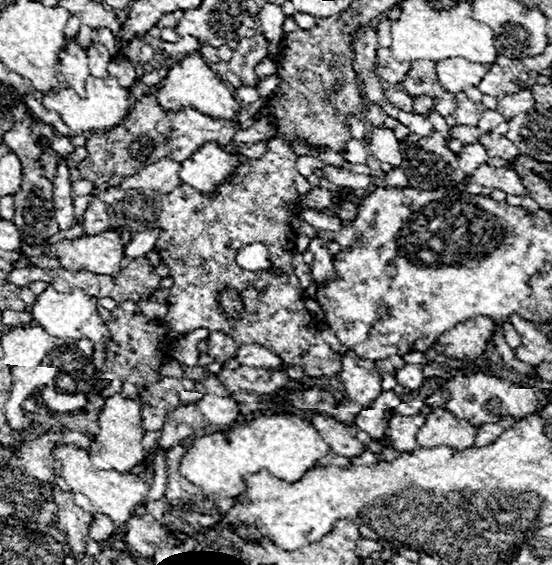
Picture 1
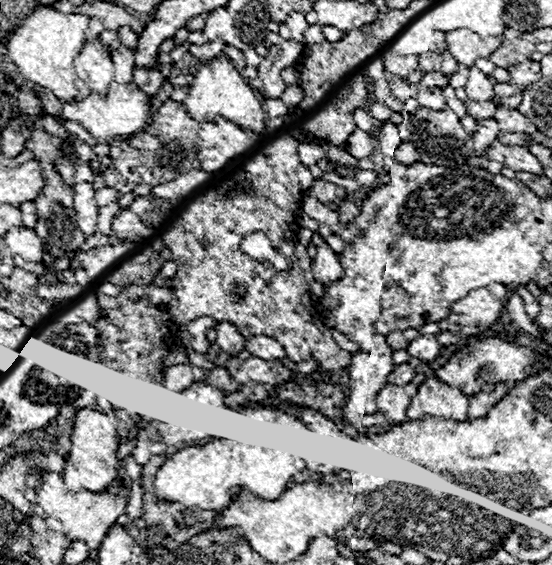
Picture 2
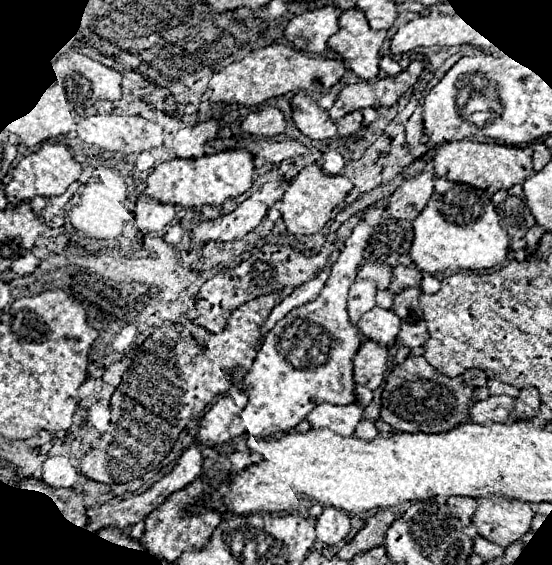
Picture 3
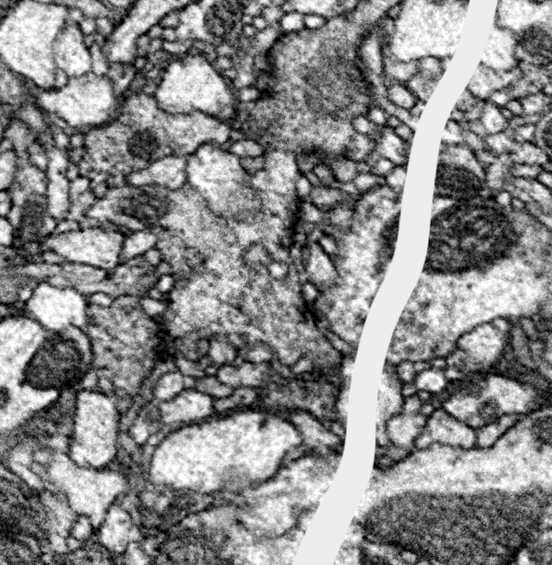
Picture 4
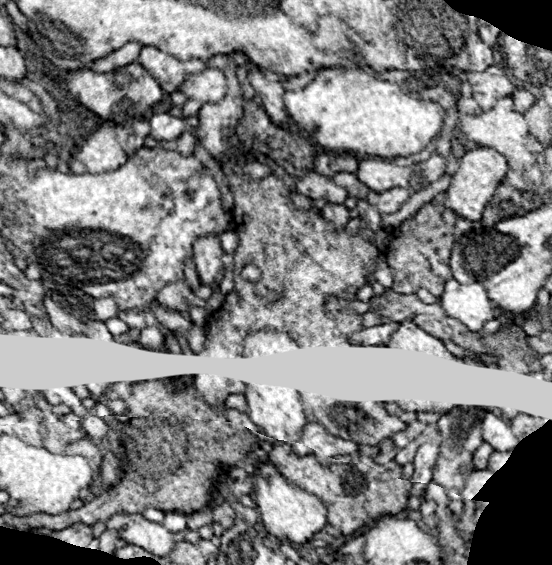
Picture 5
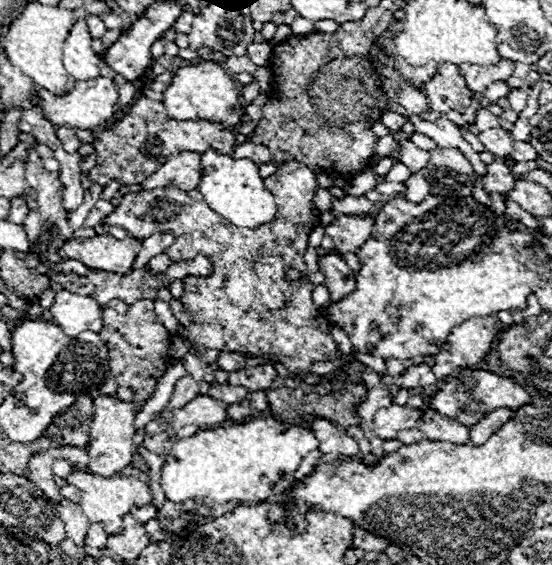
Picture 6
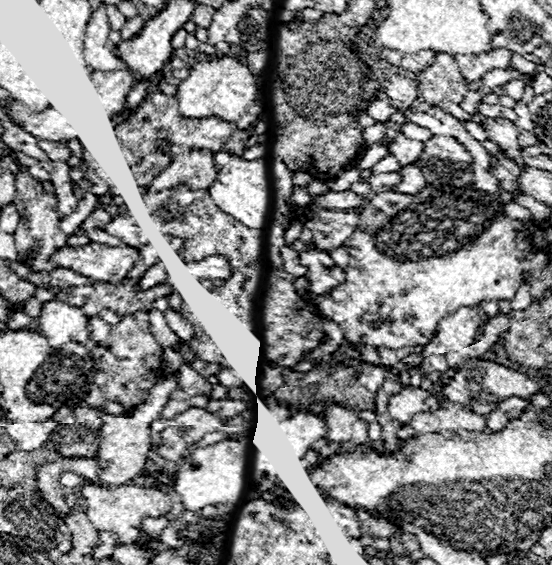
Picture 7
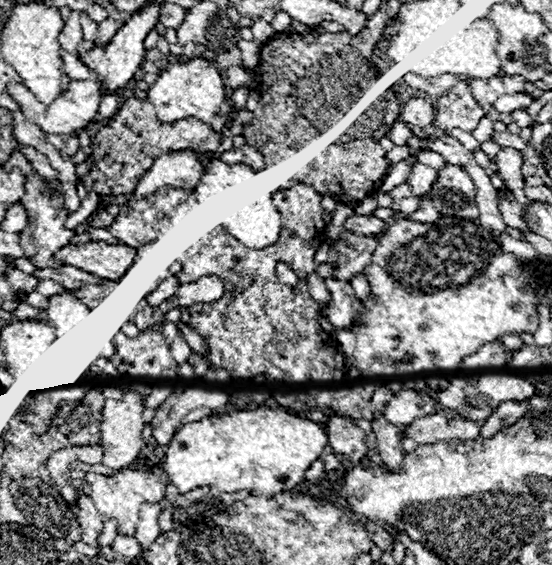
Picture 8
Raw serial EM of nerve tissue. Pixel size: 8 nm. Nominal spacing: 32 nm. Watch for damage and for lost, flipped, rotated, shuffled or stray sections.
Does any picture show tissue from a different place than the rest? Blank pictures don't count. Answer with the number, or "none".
3

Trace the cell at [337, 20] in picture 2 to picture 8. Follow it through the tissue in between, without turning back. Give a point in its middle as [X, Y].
[301, 2]

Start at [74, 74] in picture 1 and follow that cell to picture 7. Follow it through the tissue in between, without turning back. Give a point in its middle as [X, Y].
[98, 53]

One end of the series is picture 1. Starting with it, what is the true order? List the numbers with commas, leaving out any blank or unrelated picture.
1, 2, 4, 5, 6, 7, 8

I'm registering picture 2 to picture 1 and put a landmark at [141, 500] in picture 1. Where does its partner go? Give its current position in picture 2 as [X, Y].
[116, 518]

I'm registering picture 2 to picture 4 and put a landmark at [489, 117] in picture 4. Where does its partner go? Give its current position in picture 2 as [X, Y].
[476, 84]

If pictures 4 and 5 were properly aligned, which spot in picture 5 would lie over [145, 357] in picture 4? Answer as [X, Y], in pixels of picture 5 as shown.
[406, 233]

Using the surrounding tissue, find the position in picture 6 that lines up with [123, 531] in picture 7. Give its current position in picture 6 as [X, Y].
[114, 523]

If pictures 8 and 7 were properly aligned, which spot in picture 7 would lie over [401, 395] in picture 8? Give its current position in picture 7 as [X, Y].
[407, 388]

